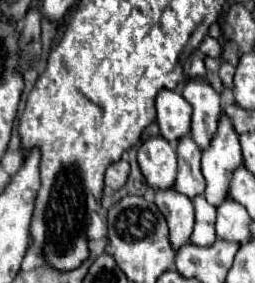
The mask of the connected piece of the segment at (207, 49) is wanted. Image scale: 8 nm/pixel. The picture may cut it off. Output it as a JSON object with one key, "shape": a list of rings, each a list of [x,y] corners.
{"shape":[[[206,35],[206,37],[204,37],[204,41],[200,43],[200,53],[202,53],[202,55],[206,55],[206,57],[220,57],[222,47],[220,47],[220,43],[218,43],[214,37]]]}

